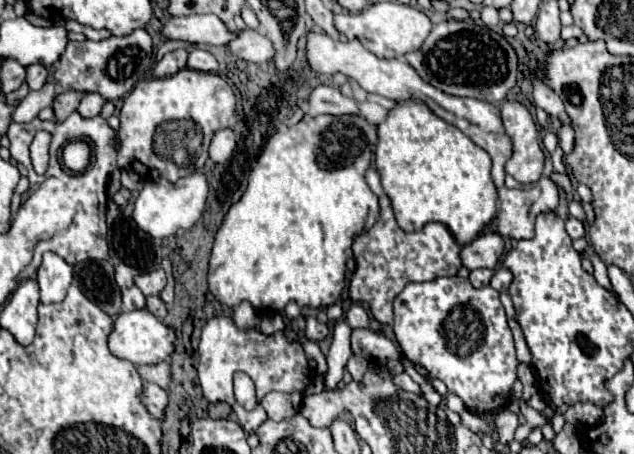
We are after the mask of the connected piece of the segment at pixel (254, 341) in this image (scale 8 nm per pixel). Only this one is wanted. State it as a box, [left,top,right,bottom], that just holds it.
[197,316,311,434]

